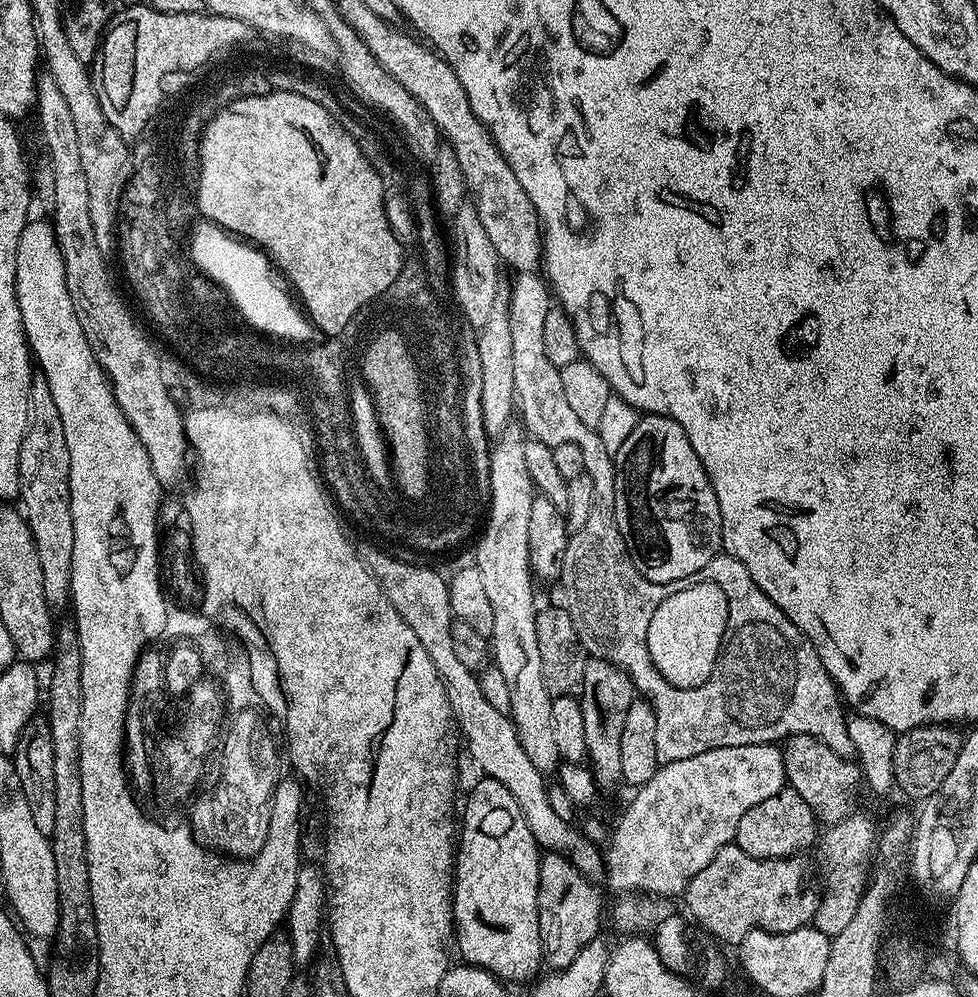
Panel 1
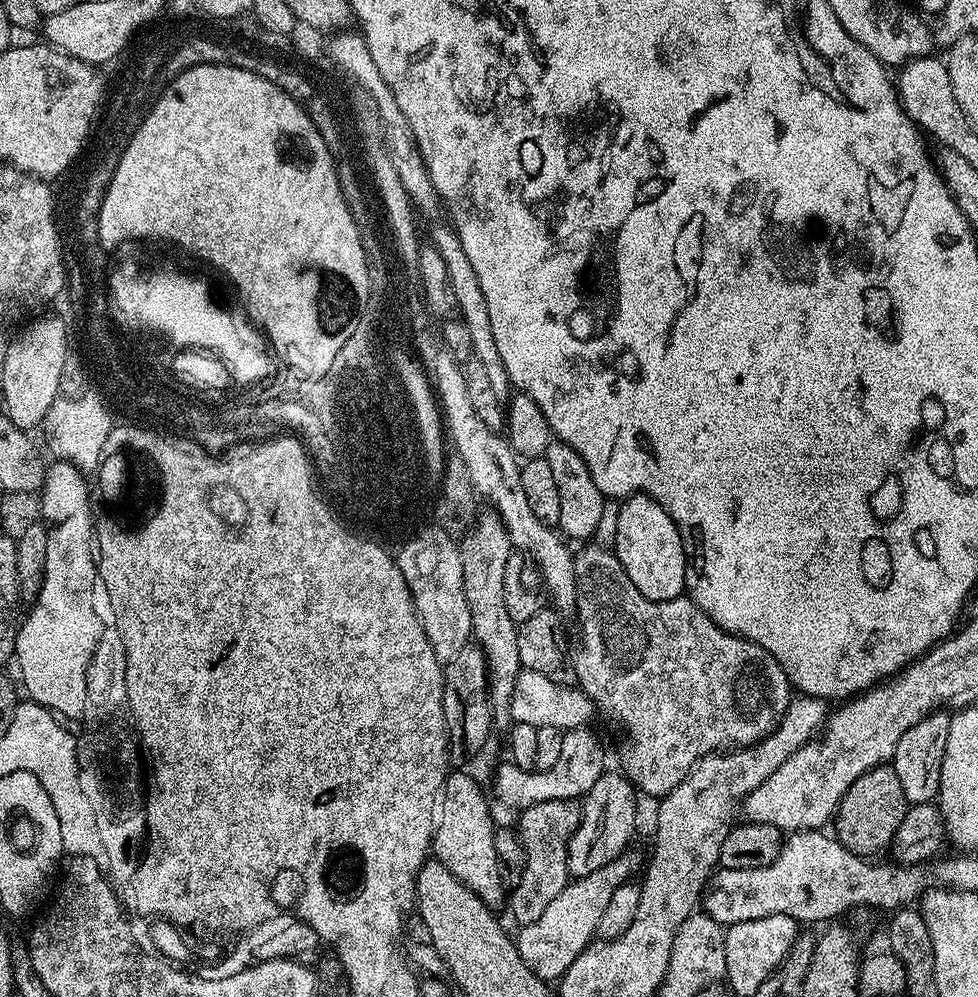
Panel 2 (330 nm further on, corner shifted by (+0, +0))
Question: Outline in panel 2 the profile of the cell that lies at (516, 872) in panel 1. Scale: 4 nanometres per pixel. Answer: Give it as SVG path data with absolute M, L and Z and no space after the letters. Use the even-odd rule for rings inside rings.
M464 770L449 771L444 780L444 790L438 801L438 819L434 824L431 851L458 882L462 882L484 904L503 905L506 900L504 875L500 873L498 854L494 850L492 812L488 809L488 800L480 789L480 784Z

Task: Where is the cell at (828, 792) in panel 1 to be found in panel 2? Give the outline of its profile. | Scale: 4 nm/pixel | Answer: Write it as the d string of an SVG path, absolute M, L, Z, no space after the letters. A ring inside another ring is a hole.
M879 764L869 772L863 772L846 790L836 809L834 817L834 835L840 845L850 850L855 856L876 858L880 851L891 849L892 839L902 826L902 820L910 805L902 794L902 782L898 782L898 774L888 764Z

